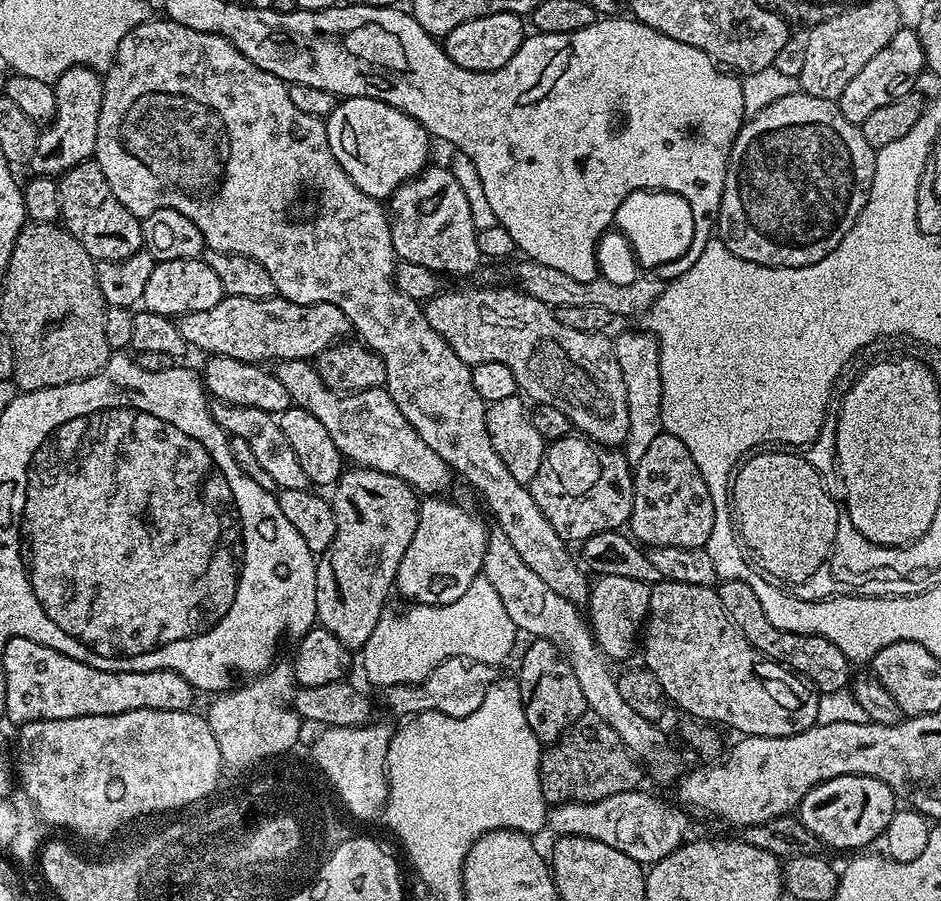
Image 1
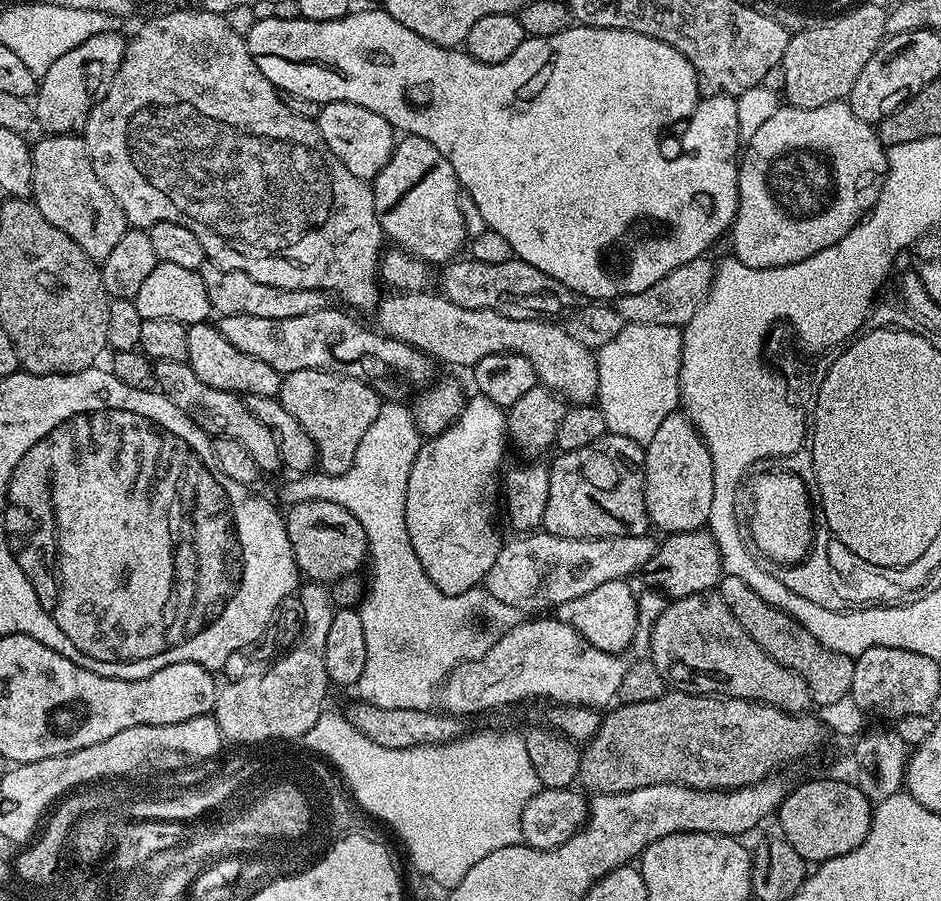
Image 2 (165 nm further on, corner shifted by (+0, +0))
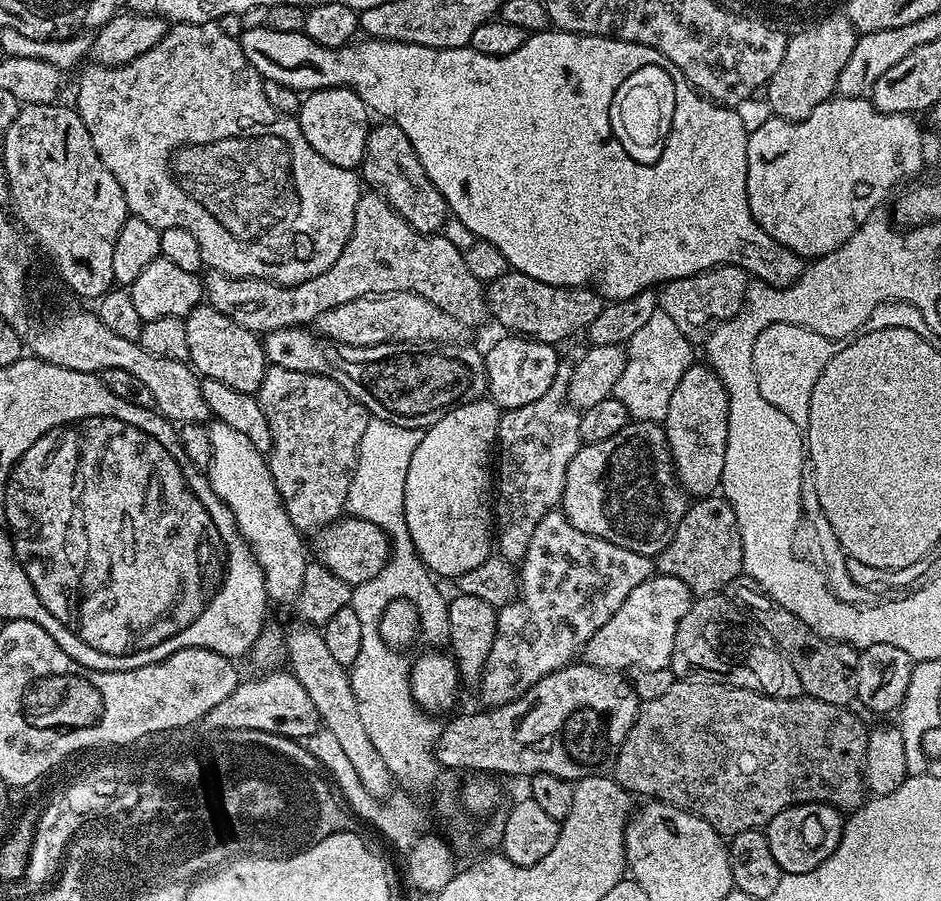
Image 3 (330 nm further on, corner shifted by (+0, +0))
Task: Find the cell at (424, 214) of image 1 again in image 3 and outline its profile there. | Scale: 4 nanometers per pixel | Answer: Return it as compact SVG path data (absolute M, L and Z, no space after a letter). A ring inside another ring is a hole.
M380 122L377 128L375 125L369 131L362 165L362 180L419 232L439 233L450 215L446 198L442 198L438 186L430 182L426 170L422 170L422 162L418 162L418 154L414 146L410 146L410 138L402 134L397 124Z

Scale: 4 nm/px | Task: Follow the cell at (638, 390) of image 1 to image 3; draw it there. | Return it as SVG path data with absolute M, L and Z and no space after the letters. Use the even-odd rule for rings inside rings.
M656 311L637 334L628 341L628 364L613 395L628 410L631 419L661 423L670 408L671 395L686 370L694 363L691 339L678 329L668 314Z

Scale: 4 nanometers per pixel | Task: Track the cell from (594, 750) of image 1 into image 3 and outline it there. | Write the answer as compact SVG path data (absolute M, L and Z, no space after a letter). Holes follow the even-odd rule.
M676 680L666 694L653 700L643 701L636 711L634 726L630 726L630 734L626 734L626 742L622 742L622 750L616 759L614 779L621 784L633 797L661 800L675 808L686 810L695 816L701 816L716 832L725 838L742 834L746 830L767 829L774 814L782 814L792 804L833 804L841 810L855 810L866 799L866 785L864 780L864 759L867 754L867 740L869 725L864 724L852 713L851 707L843 704L822 702L818 698L809 696L795 696L793 700L779 700L777 696L767 696L754 690L735 688L725 684L699 684L689 680Z

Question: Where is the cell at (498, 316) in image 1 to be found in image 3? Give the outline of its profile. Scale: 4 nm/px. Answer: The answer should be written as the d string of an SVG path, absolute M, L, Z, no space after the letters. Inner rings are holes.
M381 292L354 302L342 302L334 310L326 310L314 321L319 335L342 342L346 346L382 346L383 344L421 344L440 342L450 344L465 339L466 329L462 322L450 318L446 310L438 310L434 302L413 292Z

